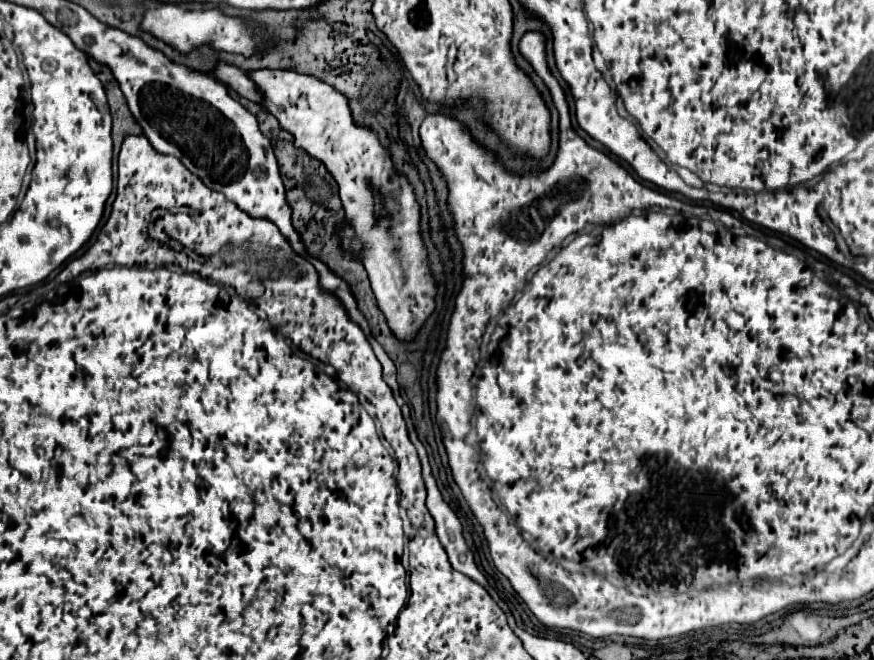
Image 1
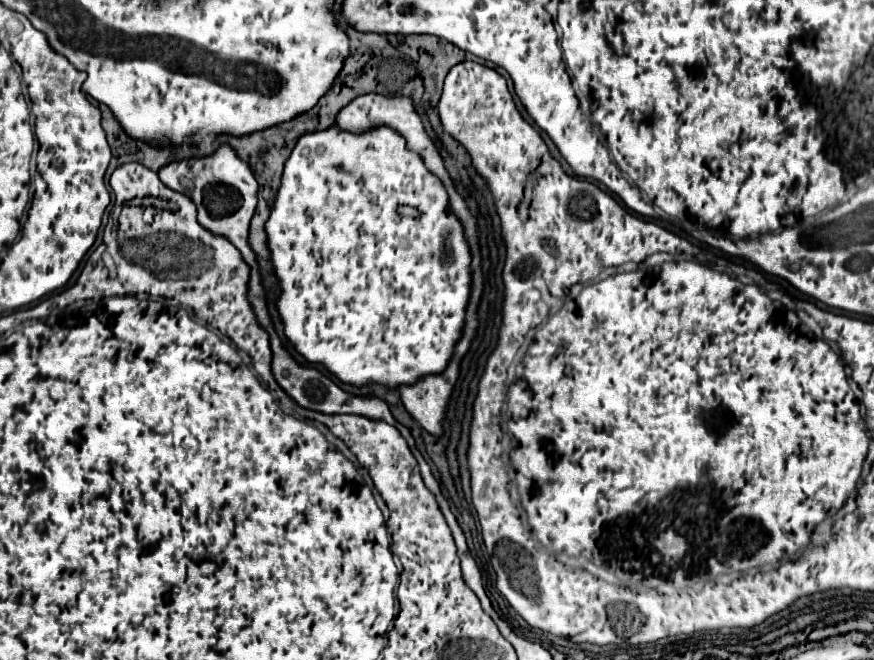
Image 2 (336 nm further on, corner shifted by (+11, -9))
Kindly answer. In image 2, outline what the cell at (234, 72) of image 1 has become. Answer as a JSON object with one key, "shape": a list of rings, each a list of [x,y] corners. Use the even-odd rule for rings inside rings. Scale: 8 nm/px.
{"shape":[[[332,126],[328,130],[304,134],[290,158],[286,160],[280,188],[270,212],[270,218],[266,222],[266,238],[268,238],[268,250],[270,250],[270,262],[272,272],[278,280],[280,294],[276,298],[276,308],[284,324],[284,336],[288,342],[296,348],[298,354],[302,354],[310,364],[322,364],[328,372],[338,376],[340,382],[362,388],[362,386],[384,386],[388,390],[398,390],[400,386],[410,386],[430,374],[442,374],[446,370],[448,362],[452,360],[454,346],[458,338],[462,338],[462,326],[466,322],[466,302],[470,300],[470,246],[464,236],[464,226],[458,220],[458,216],[450,210],[448,192],[444,184],[426,170],[422,156],[418,152],[412,152],[406,148],[406,138],[392,130],[390,126],[376,126],[362,134],[352,134],[346,130],[340,130],[338,126]],[[354,306],[382,306],[382,314],[376,316],[376,320],[370,320],[368,310],[354,312]]]}

